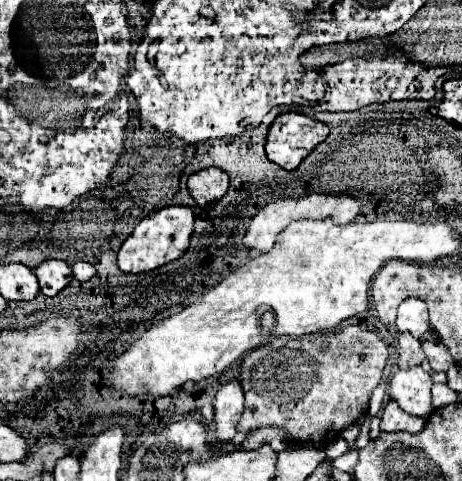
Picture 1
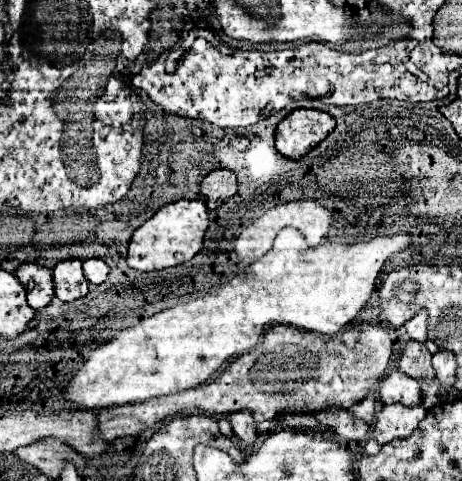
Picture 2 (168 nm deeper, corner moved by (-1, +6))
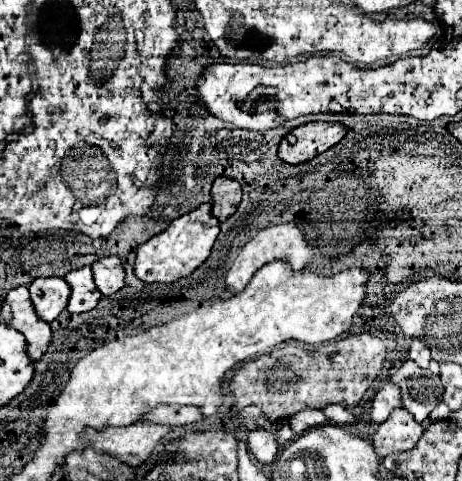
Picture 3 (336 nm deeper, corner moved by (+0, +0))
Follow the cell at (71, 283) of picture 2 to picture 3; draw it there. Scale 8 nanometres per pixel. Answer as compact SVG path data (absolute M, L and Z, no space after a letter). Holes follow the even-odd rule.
M83 266L79 270L71 270L63 278L71 288L71 298L67 302L69 312L89 312L97 306L101 292L95 288L89 266Z

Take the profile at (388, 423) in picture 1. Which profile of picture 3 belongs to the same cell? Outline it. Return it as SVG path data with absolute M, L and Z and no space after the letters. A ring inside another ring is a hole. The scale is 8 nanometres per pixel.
M395 408L373 434L373 446L377 456L383 458L393 452L411 450L421 434L423 426L411 414L405 408Z

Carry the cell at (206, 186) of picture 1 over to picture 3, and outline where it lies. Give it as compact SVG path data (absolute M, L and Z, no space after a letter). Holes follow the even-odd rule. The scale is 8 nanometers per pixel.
M215 178L213 188L211 188L211 198L213 198L213 216L217 220L227 220L231 214L235 214L239 202L241 202L241 192L239 192L239 182L231 178Z

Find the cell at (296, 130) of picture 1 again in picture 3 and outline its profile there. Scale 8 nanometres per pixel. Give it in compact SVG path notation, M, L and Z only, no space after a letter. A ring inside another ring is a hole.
M307 122L293 128L279 144L279 158L287 164L301 164L329 150L345 136L339 122Z

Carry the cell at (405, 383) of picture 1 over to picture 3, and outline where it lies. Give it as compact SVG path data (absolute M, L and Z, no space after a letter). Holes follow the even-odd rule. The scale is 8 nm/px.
M387 382L375 394L375 398L371 402L371 418L373 418L373 422L387 420L389 412L393 408L399 408L399 406L403 406L403 402L401 402L401 388L397 384L393 384L393 382Z

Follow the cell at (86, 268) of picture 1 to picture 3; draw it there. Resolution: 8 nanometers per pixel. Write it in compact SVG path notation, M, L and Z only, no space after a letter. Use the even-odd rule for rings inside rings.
M115 256L101 258L101 260L93 262L91 268L93 268L95 286L103 296L111 296L113 292L117 292L123 286L125 270L123 270L123 264L119 258L115 258Z

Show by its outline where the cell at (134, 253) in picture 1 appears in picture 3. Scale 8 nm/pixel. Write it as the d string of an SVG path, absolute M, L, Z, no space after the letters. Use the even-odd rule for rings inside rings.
M211 204L197 206L195 210L173 220L167 230L139 244L135 258L135 276L143 282L167 282L167 284L183 276L189 276L197 266L205 262L217 234L219 234L219 220L211 216Z

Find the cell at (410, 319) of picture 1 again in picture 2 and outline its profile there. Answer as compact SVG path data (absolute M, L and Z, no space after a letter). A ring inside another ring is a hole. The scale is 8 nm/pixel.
M420 310L410 322L404 324L408 336L412 340L416 340L416 342L422 342L422 344L426 342L426 326L428 326L428 314L426 314L426 310Z

